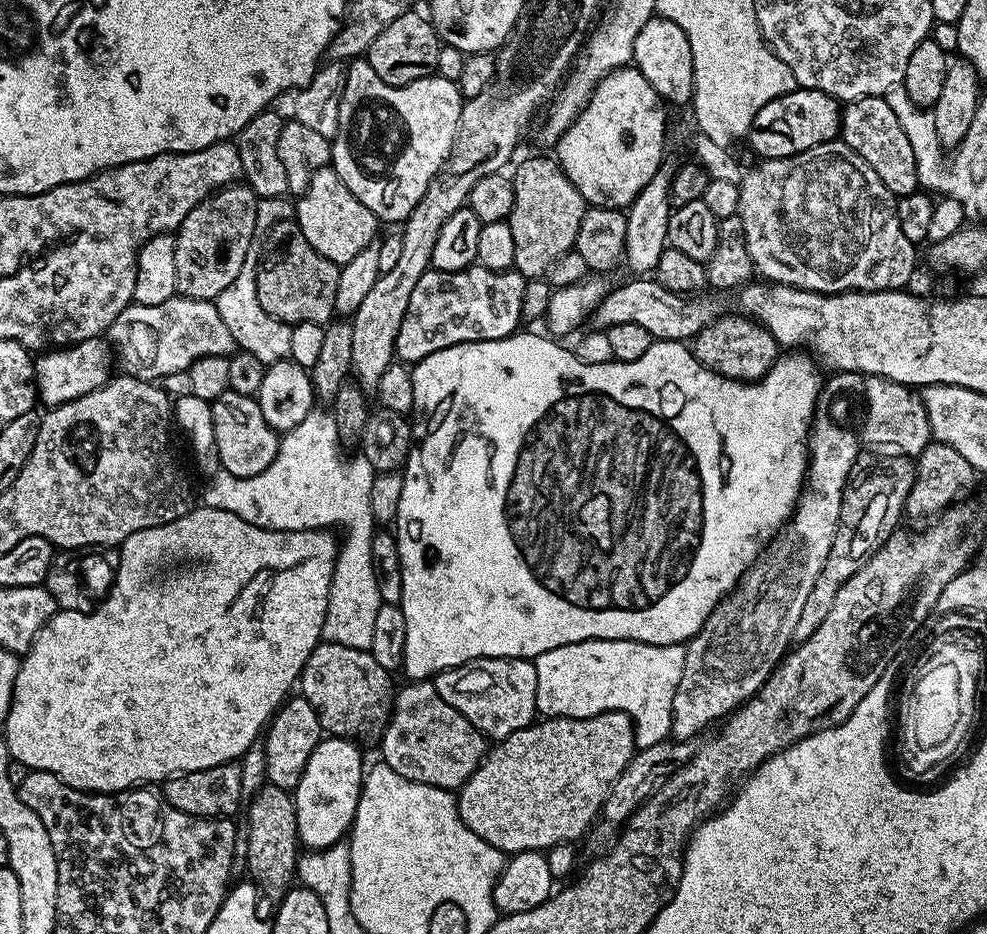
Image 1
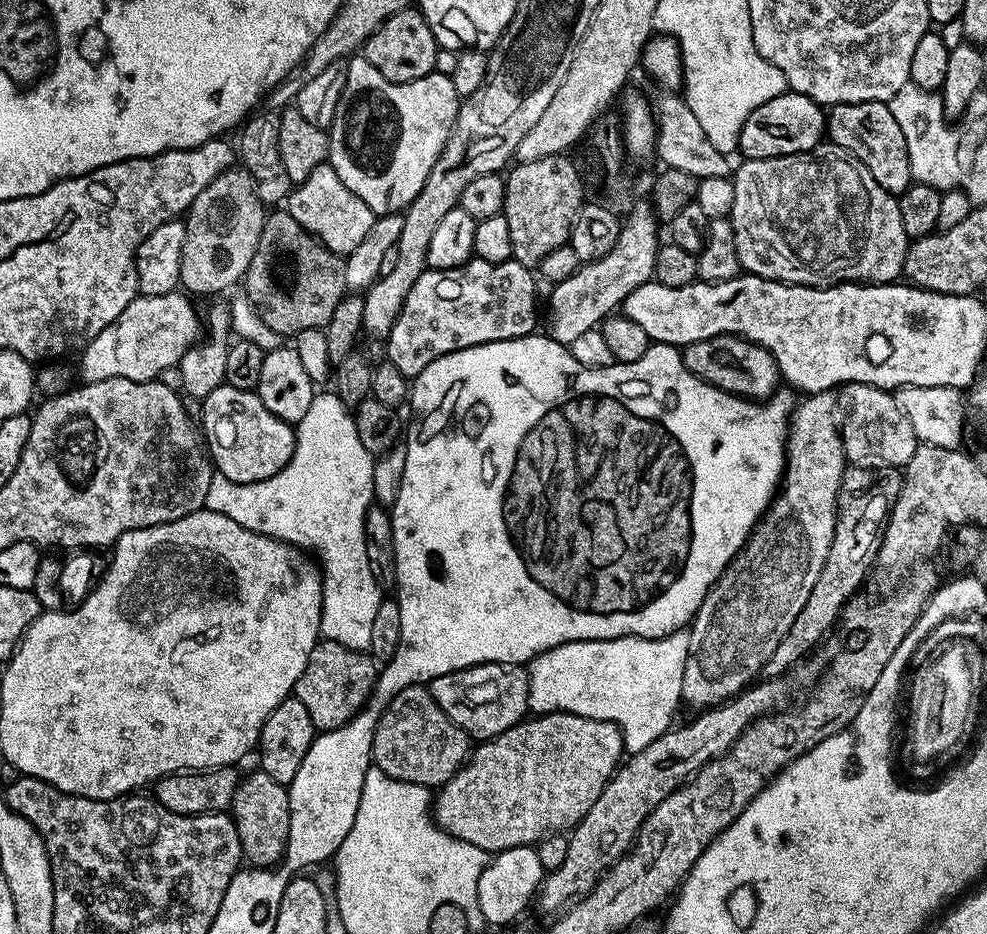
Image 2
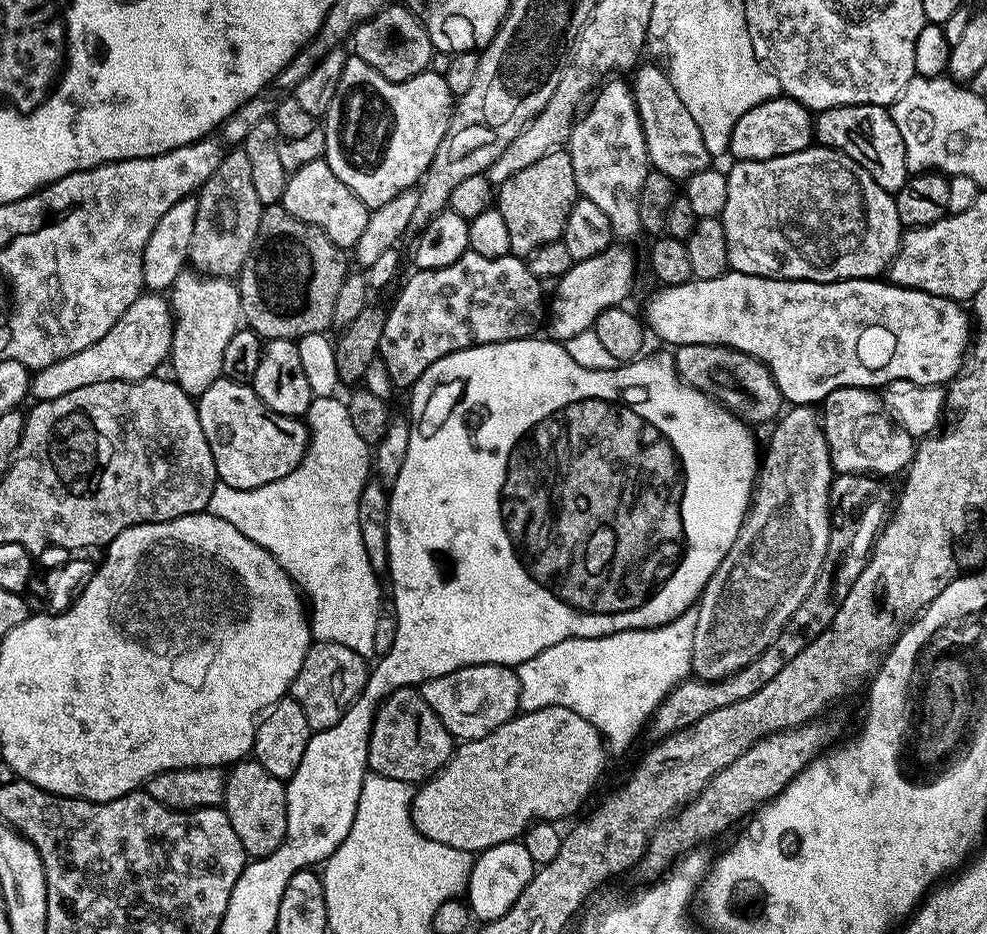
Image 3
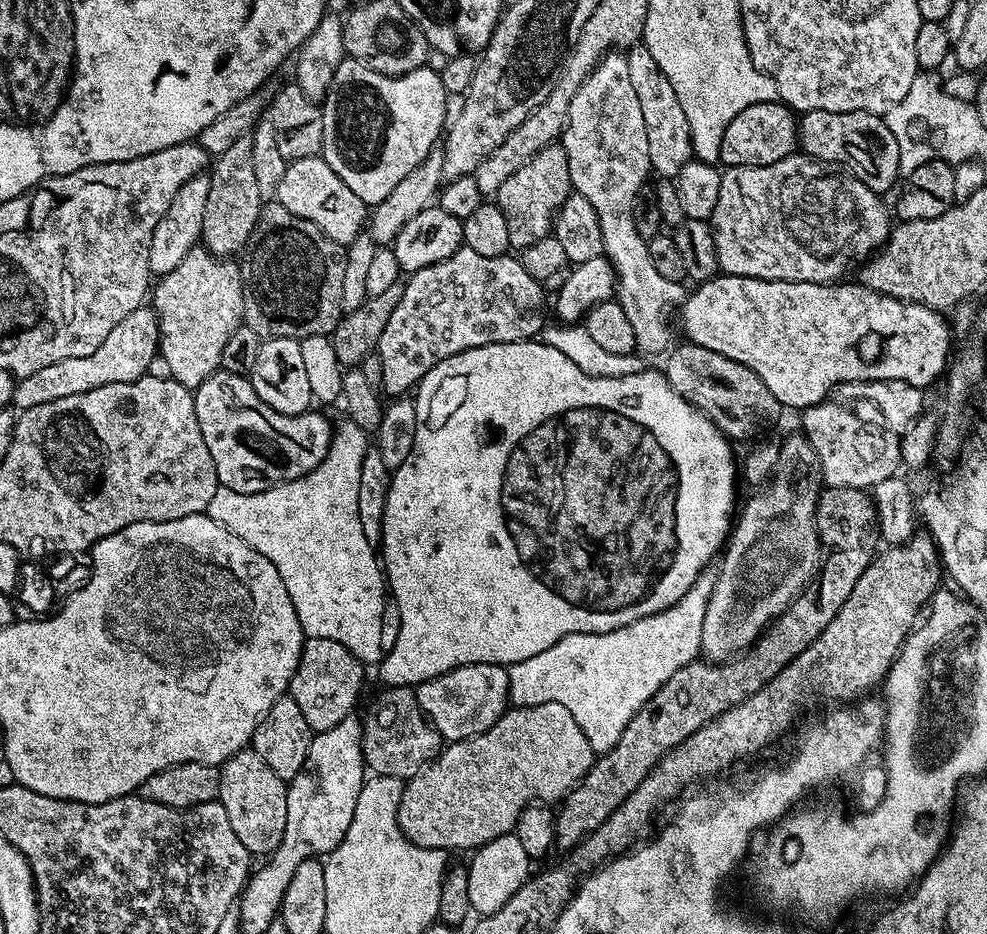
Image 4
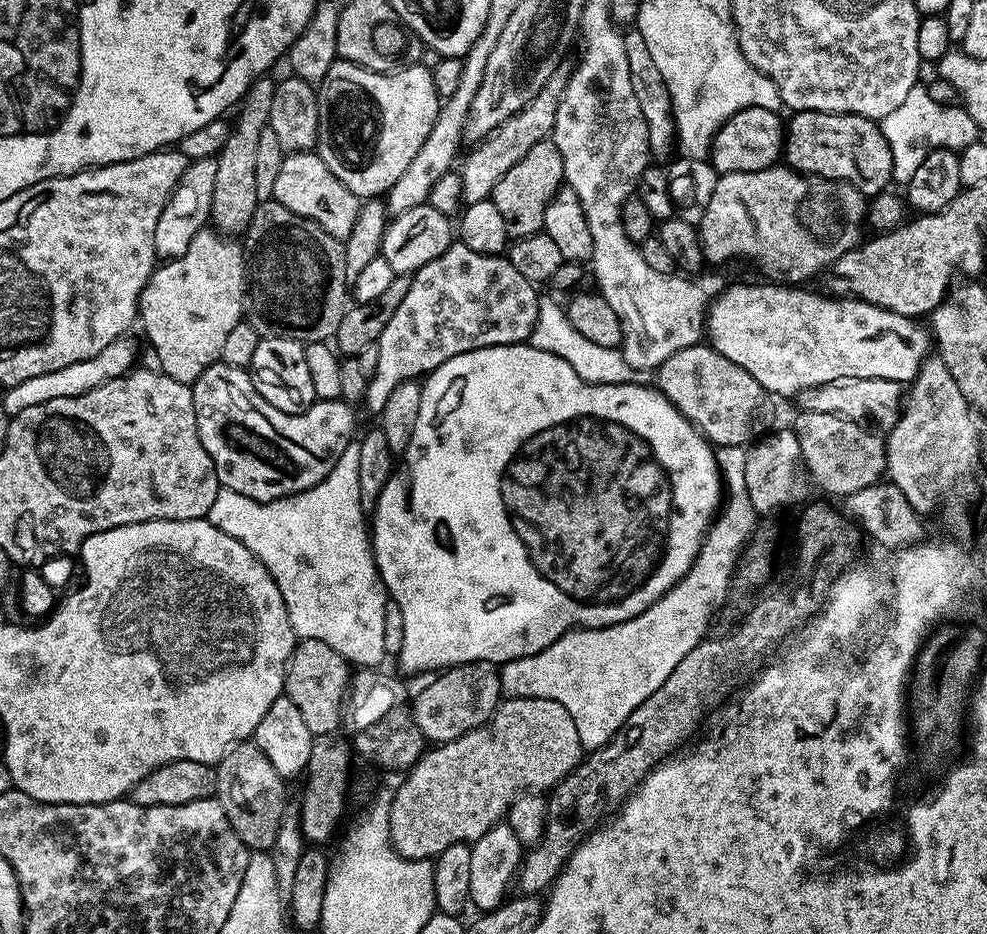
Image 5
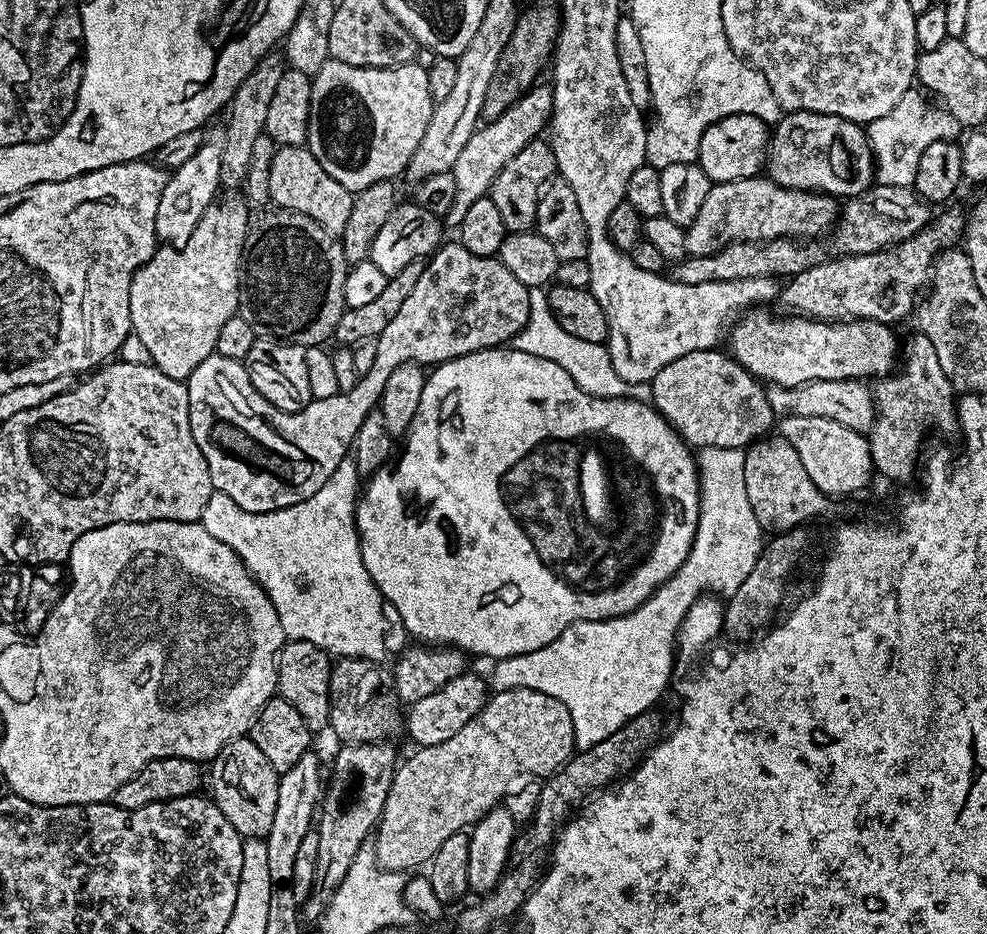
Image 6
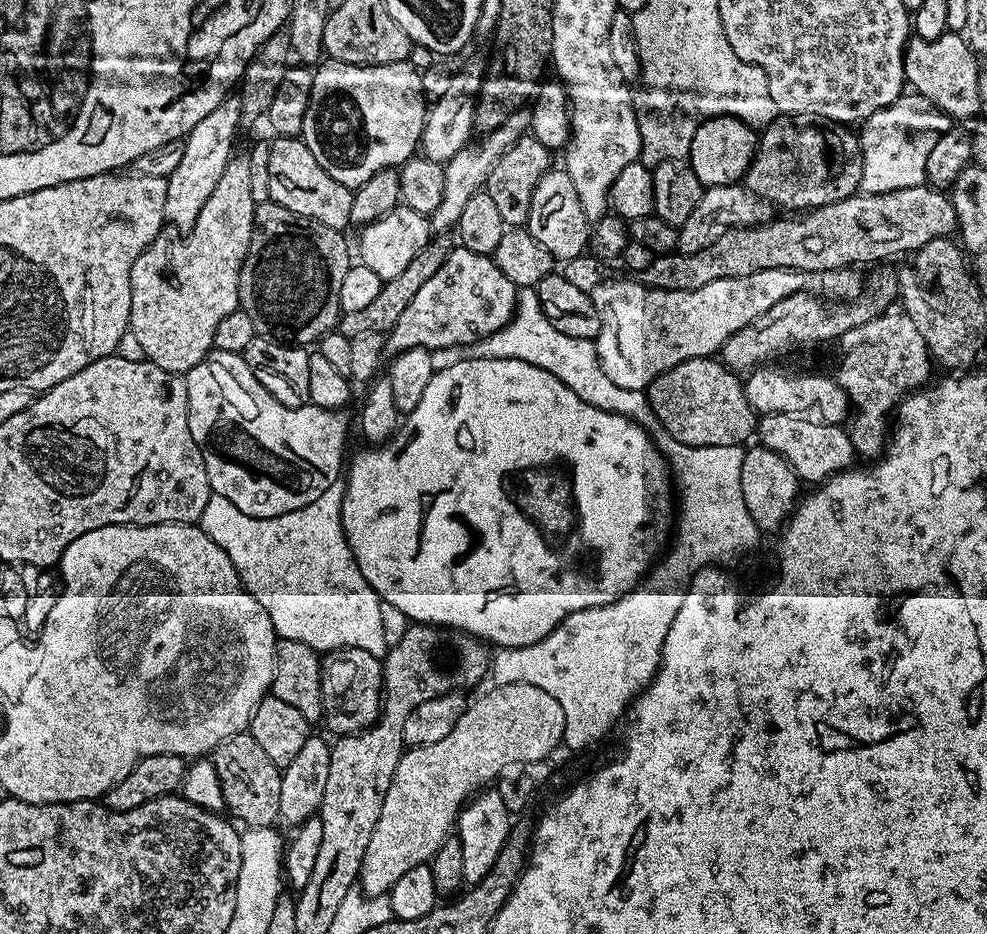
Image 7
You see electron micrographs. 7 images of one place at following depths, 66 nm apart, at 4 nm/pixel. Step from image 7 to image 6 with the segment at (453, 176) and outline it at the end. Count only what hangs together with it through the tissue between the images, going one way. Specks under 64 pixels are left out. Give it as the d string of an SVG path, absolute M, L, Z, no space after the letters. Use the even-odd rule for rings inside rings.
M540 82L519 96L498 118L477 127L470 142L466 142L466 147L462 149L462 154L458 154L458 162L454 162L451 170L454 174L454 204L448 211L447 223L460 225L462 218L466 218L466 210L470 210L478 198L491 193L494 178L498 178L498 170L502 170L502 166L506 166L506 162L510 162L510 158L522 150L522 146L537 139L543 133L540 131L549 127L551 118L552 89L547 83Z

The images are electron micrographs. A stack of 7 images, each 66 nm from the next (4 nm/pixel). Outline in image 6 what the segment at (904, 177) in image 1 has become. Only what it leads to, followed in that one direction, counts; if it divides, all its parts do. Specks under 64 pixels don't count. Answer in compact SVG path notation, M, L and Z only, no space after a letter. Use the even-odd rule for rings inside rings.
M789 112L781 115L771 129L766 176L783 188L851 198L872 187L875 175L876 161L868 133L852 120L817 112Z

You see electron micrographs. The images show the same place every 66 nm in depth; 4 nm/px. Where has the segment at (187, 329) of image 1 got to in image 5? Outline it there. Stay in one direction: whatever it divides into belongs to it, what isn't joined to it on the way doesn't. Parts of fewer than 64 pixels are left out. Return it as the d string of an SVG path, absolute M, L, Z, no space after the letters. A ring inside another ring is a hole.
M121 338L110 342L106 350L94 354L94 358L86 358L82 362L74 362L74 366L62 366L62 370L50 370L50 374L38 374L34 378L26 378L26 382L18 382L7 389L2 400L2 407L14 417L26 406L42 406L42 402L51 402L53 398L74 398L78 394L86 394L86 390L94 390L94 386L102 386L102 382L110 382L114 378L133 371L138 360L138 348Z

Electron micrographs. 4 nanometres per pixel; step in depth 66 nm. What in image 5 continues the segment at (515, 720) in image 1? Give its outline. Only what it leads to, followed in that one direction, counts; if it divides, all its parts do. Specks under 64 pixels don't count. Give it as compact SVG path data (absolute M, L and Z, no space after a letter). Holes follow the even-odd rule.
M459 664L456 668L450 668L433 675L429 680L432 681L417 696L415 693L411 705L412 717L418 730L424 735L425 741L431 742L433 745L445 744L454 738L462 738L462 734L482 727L496 713L496 709L502 703L500 673L483 664Z

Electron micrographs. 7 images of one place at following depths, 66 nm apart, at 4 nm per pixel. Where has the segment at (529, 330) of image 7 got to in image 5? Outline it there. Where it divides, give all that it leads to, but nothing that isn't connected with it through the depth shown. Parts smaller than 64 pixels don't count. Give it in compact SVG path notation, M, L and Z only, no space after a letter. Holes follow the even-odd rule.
M547 294L540 297L540 309L538 310L538 322L534 326L530 337L530 343L538 352L558 354L562 362L568 364L570 370L578 378L582 378L586 384L631 384L634 380L634 370L626 362L623 351L620 348L610 346L597 346L588 341L583 334L578 334L574 326L570 326L570 318L563 307L560 308Z

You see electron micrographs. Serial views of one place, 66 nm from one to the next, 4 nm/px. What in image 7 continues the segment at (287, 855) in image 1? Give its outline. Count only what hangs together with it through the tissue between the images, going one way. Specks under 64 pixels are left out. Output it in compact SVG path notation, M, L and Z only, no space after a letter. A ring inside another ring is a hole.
M245 730L223 740L215 752L211 753L210 759L216 765L218 782L224 795L224 808L232 811L231 815L241 825L270 828L279 821L278 797L282 794L282 768L281 765L270 762L262 746L254 742L251 731Z

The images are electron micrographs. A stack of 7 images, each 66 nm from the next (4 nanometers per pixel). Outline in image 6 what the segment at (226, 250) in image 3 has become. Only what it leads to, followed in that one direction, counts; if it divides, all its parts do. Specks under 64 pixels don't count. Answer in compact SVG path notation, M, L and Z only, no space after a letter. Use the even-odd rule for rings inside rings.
M273 50L264 56L250 74L246 74L246 82L238 86L238 90L232 96L232 103L227 105L228 125L222 128L224 133L224 146L222 148L222 174L220 183L225 189L236 190L241 187L250 170L250 154L254 151L256 139L265 135L264 123L266 114L270 111L270 102L274 98L274 89L282 74L286 71L285 61L279 51Z

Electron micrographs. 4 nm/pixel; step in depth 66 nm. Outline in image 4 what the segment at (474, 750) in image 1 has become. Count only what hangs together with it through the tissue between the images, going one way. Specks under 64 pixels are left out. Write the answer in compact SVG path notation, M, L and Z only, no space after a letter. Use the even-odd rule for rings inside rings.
M394 688L385 693L380 705L362 720L364 762L375 775L393 776L407 782L440 755L442 737L422 714L412 688Z

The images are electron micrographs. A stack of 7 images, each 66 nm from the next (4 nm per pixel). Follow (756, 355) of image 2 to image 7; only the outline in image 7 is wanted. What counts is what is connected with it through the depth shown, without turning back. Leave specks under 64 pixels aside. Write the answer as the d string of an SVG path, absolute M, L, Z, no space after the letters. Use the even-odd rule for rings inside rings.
M699 356L690 358L686 362L678 362L678 366L654 378L654 382L648 385L646 393L648 403L656 415L657 425L686 446L743 445L744 439L751 432L753 435L758 428L758 413L754 411L746 398L744 380L712 356Z

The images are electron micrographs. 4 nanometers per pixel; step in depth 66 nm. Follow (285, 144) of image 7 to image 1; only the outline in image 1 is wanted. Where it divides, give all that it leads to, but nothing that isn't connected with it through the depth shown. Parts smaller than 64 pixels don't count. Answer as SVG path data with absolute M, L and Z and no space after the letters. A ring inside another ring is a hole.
M331 166L314 174L310 186L294 205L294 219L300 233L304 235L306 242L310 242L310 246L314 246L314 250L318 250L318 254L322 254L322 258L330 258L330 262L342 266L377 239L376 215L366 210L366 206L362 206L362 202L358 202L354 194L350 194L346 182L338 178L335 168Z

